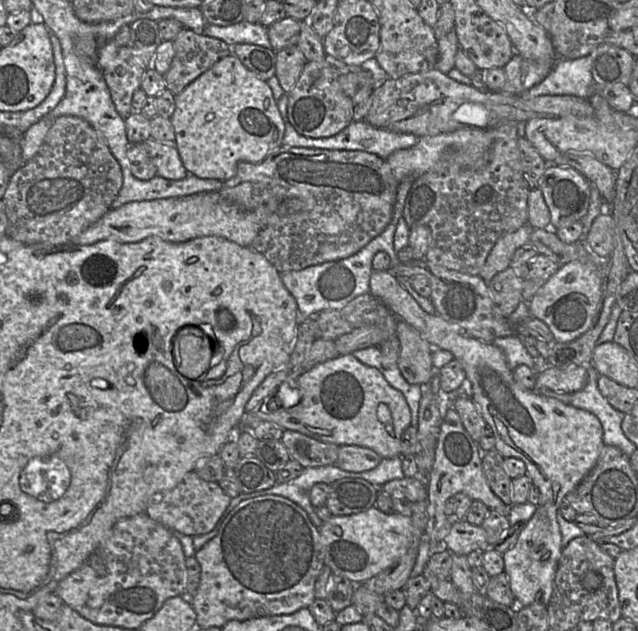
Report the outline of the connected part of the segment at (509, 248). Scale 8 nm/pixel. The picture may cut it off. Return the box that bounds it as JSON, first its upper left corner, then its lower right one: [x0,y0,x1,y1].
[479,223,533,283]

